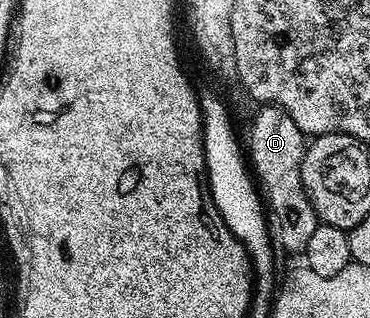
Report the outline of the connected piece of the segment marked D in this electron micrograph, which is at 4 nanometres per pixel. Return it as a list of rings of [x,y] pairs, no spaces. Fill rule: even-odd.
[[[263,105],[258,110],[251,123],[249,166],[267,212],[267,228],[271,241],[280,252],[303,253],[309,245],[309,236],[313,234],[313,229],[317,229],[320,224],[301,181],[305,136],[301,129],[297,129],[293,117],[289,117],[289,113],[285,113],[280,107]]]

